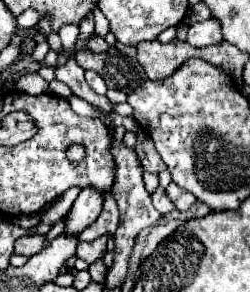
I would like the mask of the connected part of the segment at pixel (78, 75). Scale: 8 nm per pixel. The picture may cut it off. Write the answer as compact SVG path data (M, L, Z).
M70 56L66 64L56 64L54 66L56 72L56 80L64 82L66 86L72 88L72 92L80 98L84 98L86 102L90 102L92 106L100 108L102 112L110 112L110 100L106 96L98 96L84 80L84 68L80 64L76 64L76 60Z

